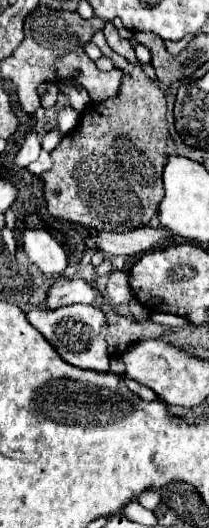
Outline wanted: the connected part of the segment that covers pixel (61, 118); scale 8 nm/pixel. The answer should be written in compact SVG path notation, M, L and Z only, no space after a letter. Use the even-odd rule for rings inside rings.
M73 108L59 110L59 116L57 116L57 128L59 128L59 132L69 134L77 126L77 122L79 122L79 114Z

